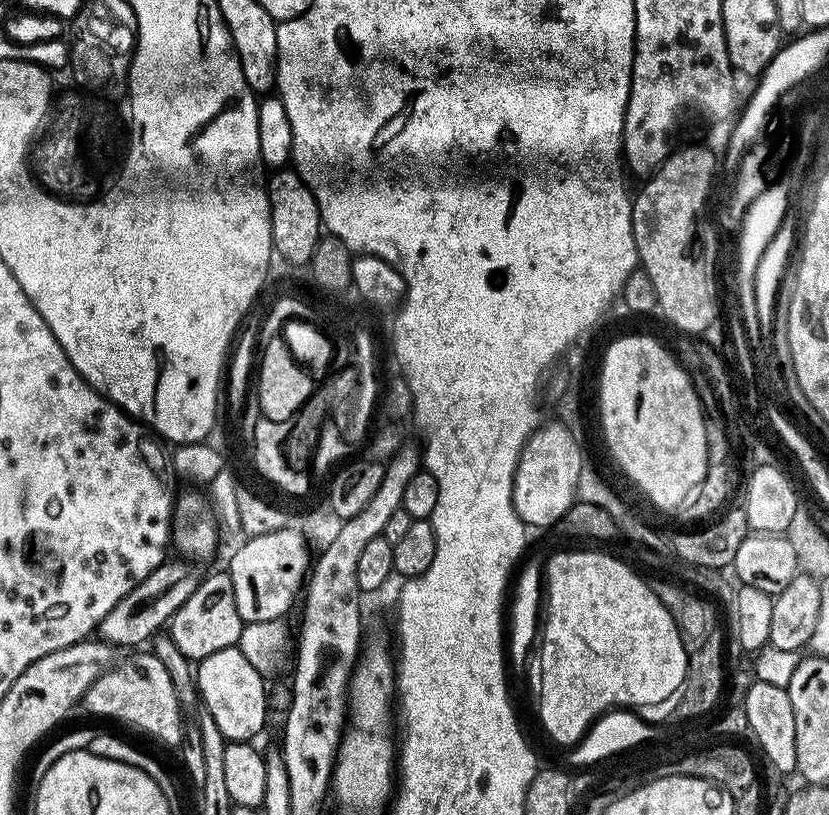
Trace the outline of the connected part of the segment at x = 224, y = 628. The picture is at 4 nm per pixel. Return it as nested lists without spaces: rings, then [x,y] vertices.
[[[220,570],[201,579],[194,594],[190,594],[190,598],[186,598],[186,602],[182,602],[179,610],[172,615],[166,632],[188,660],[199,662],[210,658],[210,654],[218,654],[218,650],[237,647],[244,626],[238,605],[234,602],[234,582],[230,582],[227,571]]]

